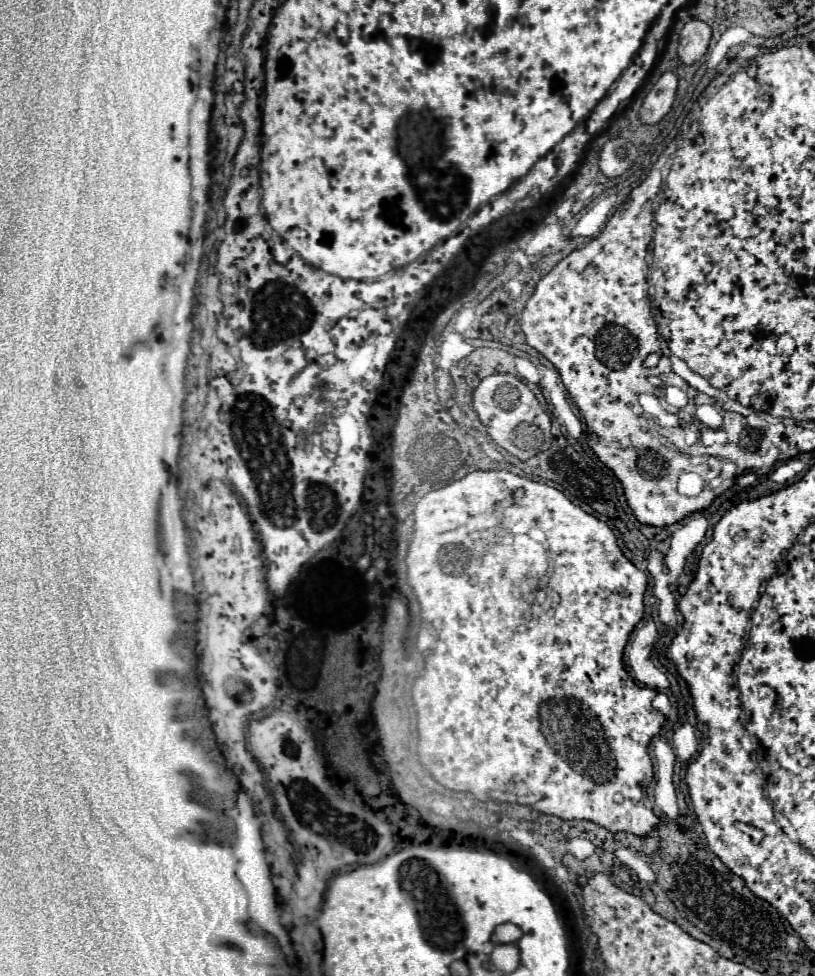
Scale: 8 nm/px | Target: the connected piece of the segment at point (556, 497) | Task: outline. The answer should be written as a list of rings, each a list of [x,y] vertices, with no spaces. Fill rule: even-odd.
[[[490,470],[490,472],[472,472],[468,476],[464,476],[462,480],[456,480],[452,482],[450,486],[444,486],[440,490],[432,490],[428,492],[426,496],[422,496],[416,504],[416,510],[414,510],[414,518],[416,518],[416,524],[414,524],[414,536],[412,536],[412,542],[410,542],[410,550],[408,550],[408,556],[406,556],[406,564],[408,564],[408,578],[410,578],[410,584],[416,592],[416,598],[420,602],[420,610],[422,610],[422,624],[420,624],[420,634],[418,634],[418,650],[420,654],[424,656],[424,674],[418,676],[418,680],[414,682],[414,688],[412,688],[412,700],[414,700],[414,706],[416,706],[416,712],[418,712],[418,736],[420,736],[420,744],[418,744],[418,754],[420,754],[420,760],[424,764],[424,768],[432,774],[432,778],[442,784],[444,788],[448,790],[466,790],[466,792],[472,792],[476,798],[480,800],[496,800],[496,802],[516,802],[516,804],[524,804],[524,806],[530,806],[532,810],[536,810],[537,813],[541,814],[552,814],[552,816],[558,816],[558,818],[564,818],[564,820],[590,820],[594,824],[600,824],[604,828],[608,828],[610,832],[632,832],[636,836],[646,836],[650,834],[656,824],[658,824],[658,818],[654,816],[652,810],[648,810],[644,806],[644,788],[640,786],[640,782],[644,784],[650,784],[652,778],[654,778],[654,768],[652,768],[652,760],[648,756],[648,744],[650,740],[660,732],[662,724],[664,724],[664,716],[660,712],[652,712],[650,708],[650,702],[652,698],[656,696],[656,690],[652,688],[646,688],[646,686],[638,686],[626,670],[622,670],[622,652],[624,652],[624,646],[628,642],[628,636],[632,632],[632,628],[638,624],[638,620],[642,618],[642,612],[644,612],[644,606],[642,606],[642,596],[644,596],[644,590],[646,590],[646,574],[640,572],[618,548],[616,544],[616,536],[612,534],[612,530],[608,528],[606,522],[598,520],[596,516],[592,514],[586,514],[582,508],[574,506],[560,490],[548,486],[548,484],[540,484],[540,482],[532,482],[528,478],[522,478],[518,474],[512,474],[508,470]]]

